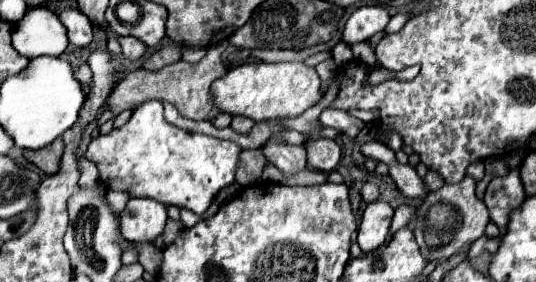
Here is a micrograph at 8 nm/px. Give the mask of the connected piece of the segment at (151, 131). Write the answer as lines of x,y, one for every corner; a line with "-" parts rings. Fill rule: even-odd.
146,101
134,109
124,127
92,139
86,157
98,165
100,183
108,189
124,189
130,197
152,197
164,205
186,207
202,215
216,193
236,181
240,153
242,149
232,141
170,125
164,119
162,103
-
106,179
112,183
106,185

